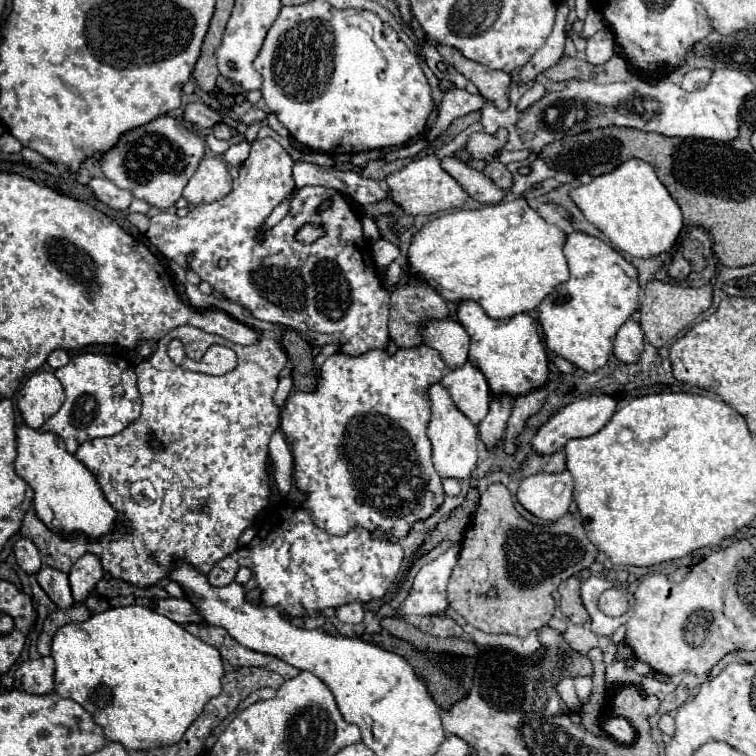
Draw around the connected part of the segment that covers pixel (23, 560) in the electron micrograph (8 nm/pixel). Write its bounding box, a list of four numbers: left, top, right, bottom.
[13,538,41,574]

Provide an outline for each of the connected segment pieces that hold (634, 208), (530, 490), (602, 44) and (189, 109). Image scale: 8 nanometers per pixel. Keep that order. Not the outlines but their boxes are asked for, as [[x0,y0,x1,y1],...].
[[569,158,683,258],[517,472,573,522],[585,30,615,64],[185,102,223,128]]

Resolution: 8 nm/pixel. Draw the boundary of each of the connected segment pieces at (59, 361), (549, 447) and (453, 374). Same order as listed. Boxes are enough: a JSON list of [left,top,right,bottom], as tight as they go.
[[47,350,69,370],[531,394,617,456],[441,362,491,424]]

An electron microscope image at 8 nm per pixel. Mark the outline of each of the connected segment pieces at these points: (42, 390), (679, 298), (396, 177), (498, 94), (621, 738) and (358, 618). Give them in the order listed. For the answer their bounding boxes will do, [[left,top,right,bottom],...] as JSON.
[[17,372,65,430],[639,280,713,348],[385,156,469,214],[437,44,511,110],[603,716,635,744],[337,602,363,624]]

